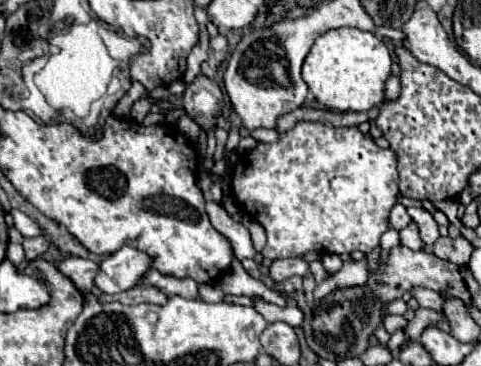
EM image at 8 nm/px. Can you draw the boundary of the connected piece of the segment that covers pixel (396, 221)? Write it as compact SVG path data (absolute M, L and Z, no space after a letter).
M395 204L393 210L391 210L391 216L389 216L389 226L391 226L393 230L401 230L401 228L405 228L409 222L411 222L411 218L409 218L405 206Z

